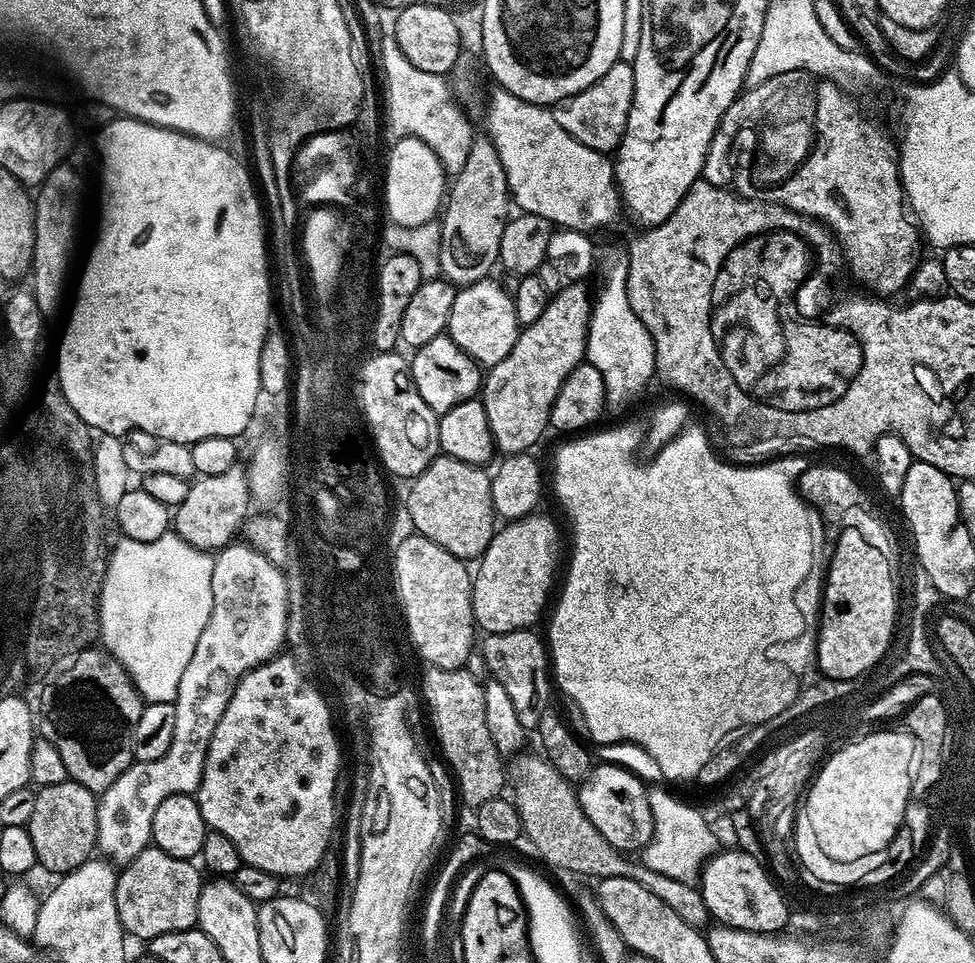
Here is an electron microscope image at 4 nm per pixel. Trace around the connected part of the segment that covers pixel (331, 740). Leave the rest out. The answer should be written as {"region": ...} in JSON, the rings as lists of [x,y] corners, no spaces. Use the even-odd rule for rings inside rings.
{"region":[[[281,654],[275,656],[273,660],[267,660],[262,666],[250,670],[240,679],[239,686],[234,690],[234,694],[226,706],[226,714],[222,714],[222,718],[214,730],[204,759],[202,778],[194,793],[198,810],[202,810],[205,825],[211,831],[230,838],[230,842],[238,850],[244,864],[249,864],[258,870],[264,870],[281,878],[287,878],[287,876],[303,878],[312,872],[322,862],[323,855],[326,854],[328,844],[331,842],[331,836],[338,828],[338,818],[336,822],[336,779],[340,776],[342,740],[338,735],[337,725],[334,723],[332,711],[328,707],[325,693],[319,692],[304,677],[304,671],[305,669],[296,663],[291,654]]]}

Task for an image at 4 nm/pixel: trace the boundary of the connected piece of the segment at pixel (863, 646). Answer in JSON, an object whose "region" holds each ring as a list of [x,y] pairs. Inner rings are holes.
{"region":[[[841,531],[827,557],[823,600],[820,604],[819,627],[816,629],[815,663],[819,671],[834,680],[854,679],[863,668],[872,665],[880,652],[891,649],[897,631],[896,608],[888,568],[876,548],[868,548],[856,532]]]}

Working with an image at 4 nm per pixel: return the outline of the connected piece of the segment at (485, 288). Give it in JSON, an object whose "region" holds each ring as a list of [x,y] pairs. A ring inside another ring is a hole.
{"region":[[[494,279],[476,281],[457,291],[446,329],[446,335],[484,370],[493,368],[514,350],[514,342],[520,337],[522,327],[516,317],[512,292]]]}

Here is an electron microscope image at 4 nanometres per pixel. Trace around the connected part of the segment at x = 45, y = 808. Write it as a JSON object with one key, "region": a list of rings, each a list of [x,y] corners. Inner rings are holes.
{"region":[[[71,778],[58,782],[57,785],[46,785],[36,792],[34,798],[34,811],[31,813],[27,824],[30,834],[30,842],[34,842],[34,854],[36,863],[42,869],[55,874],[72,872],[78,866],[82,866],[97,851],[96,835],[98,834],[98,803],[97,793],[91,792],[86,786],[82,786]]]}

